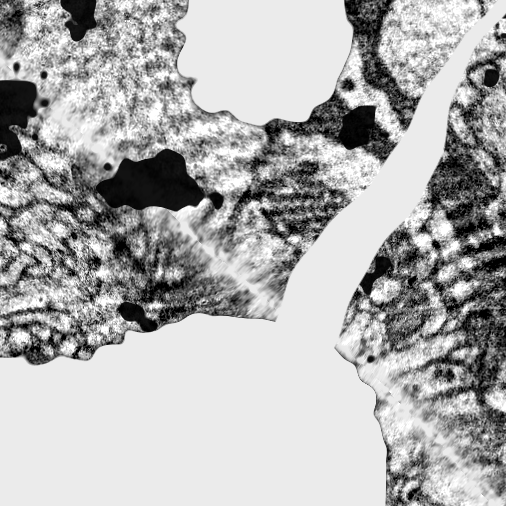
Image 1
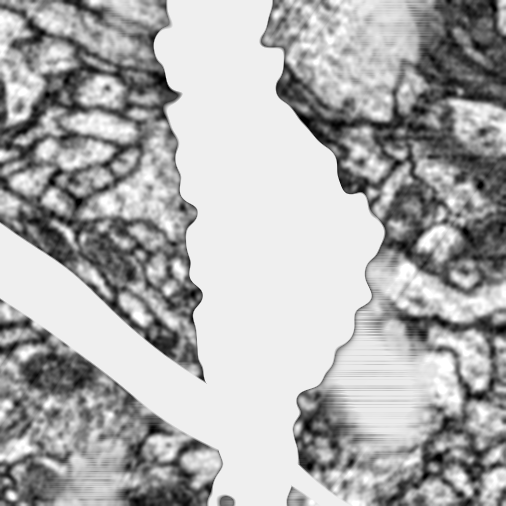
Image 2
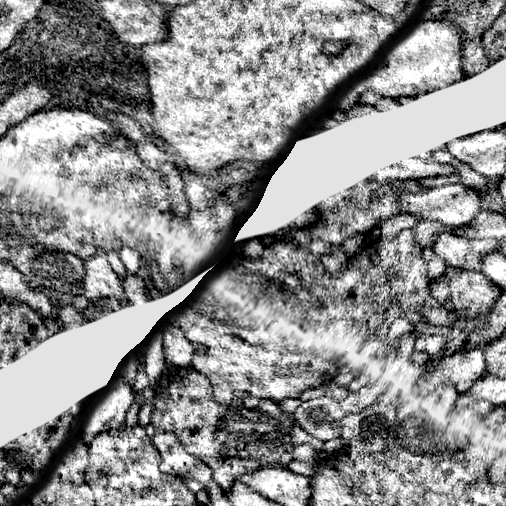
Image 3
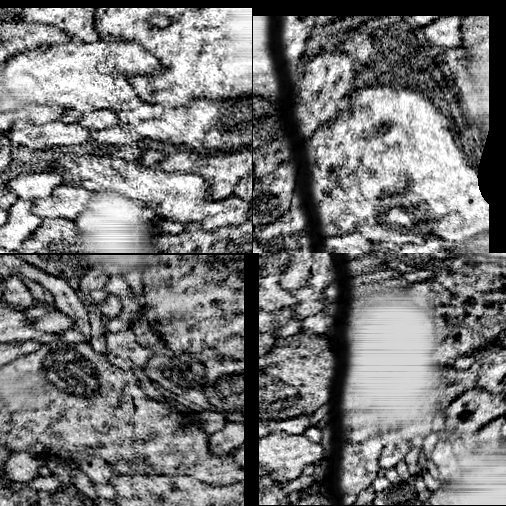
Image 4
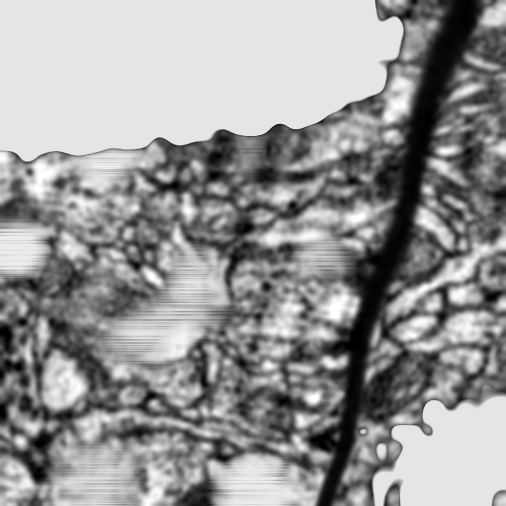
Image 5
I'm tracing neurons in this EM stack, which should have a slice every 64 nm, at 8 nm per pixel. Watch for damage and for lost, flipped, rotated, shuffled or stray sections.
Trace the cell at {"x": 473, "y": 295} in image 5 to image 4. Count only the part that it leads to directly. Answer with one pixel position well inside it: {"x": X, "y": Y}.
{"x": 17, "y": 294}

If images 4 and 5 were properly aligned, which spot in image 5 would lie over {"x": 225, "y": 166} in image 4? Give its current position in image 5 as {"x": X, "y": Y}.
{"x": 294, "y": 187}

